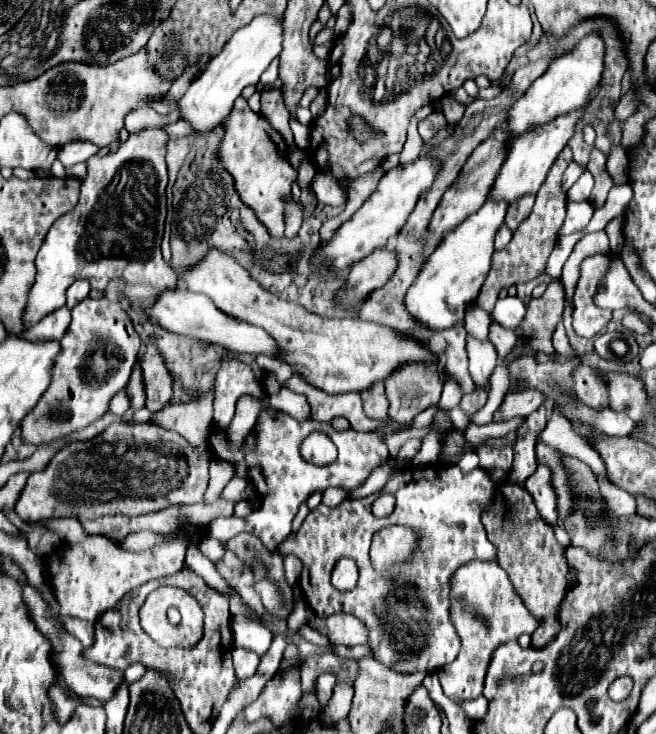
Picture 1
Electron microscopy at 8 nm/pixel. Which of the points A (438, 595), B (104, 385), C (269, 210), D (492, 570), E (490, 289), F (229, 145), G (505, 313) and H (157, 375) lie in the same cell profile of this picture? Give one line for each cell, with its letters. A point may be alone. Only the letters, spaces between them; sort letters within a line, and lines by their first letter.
A
B
C F
D
E
G
H

